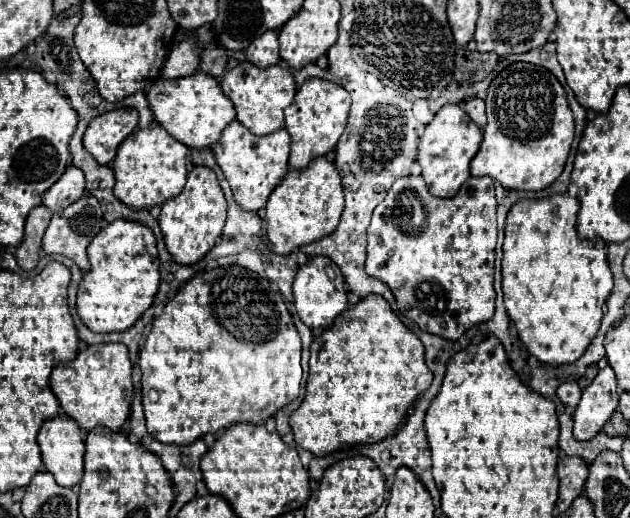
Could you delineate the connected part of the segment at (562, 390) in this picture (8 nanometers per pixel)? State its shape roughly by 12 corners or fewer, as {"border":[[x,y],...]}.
{"border":[[563,382],[557,396],[565,406],[575,408],[581,398],[577,382]]}

